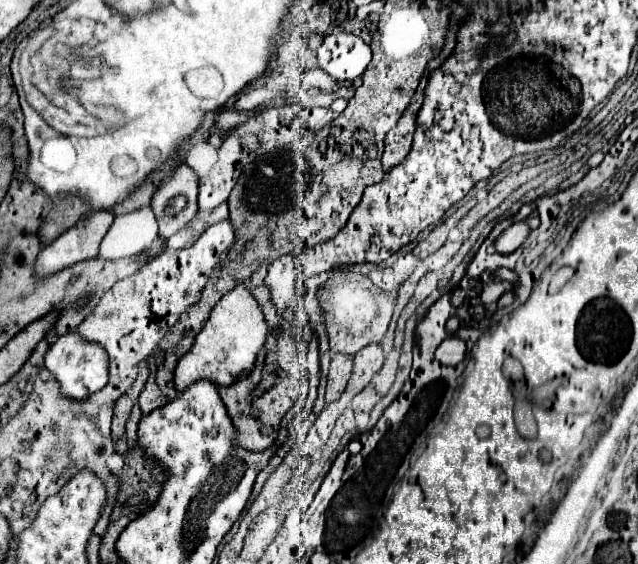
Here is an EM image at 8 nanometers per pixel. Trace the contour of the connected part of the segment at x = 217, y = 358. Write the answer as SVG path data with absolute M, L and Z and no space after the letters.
M242 285L234 287L216 303L210 319L198 333L192 349L178 361L174 375L176 389L184 391L188 385L196 383L198 379L208 379L216 385L236 383L238 379L246 377L252 371L266 335L268 327L256 299L250 295L246 287Z

